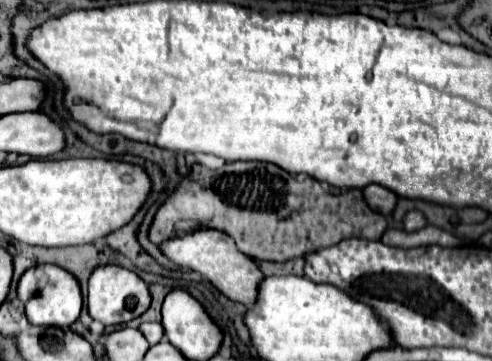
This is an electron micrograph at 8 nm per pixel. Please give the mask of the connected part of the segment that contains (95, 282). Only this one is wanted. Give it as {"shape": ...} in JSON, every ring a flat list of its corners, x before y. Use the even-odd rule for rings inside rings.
{"shape":[[100,266,92,272,88,280,88,314,102,322,104,326,116,326,126,324,140,314,144,314,150,306,150,292,146,282,132,270,126,270,122,266]]}

